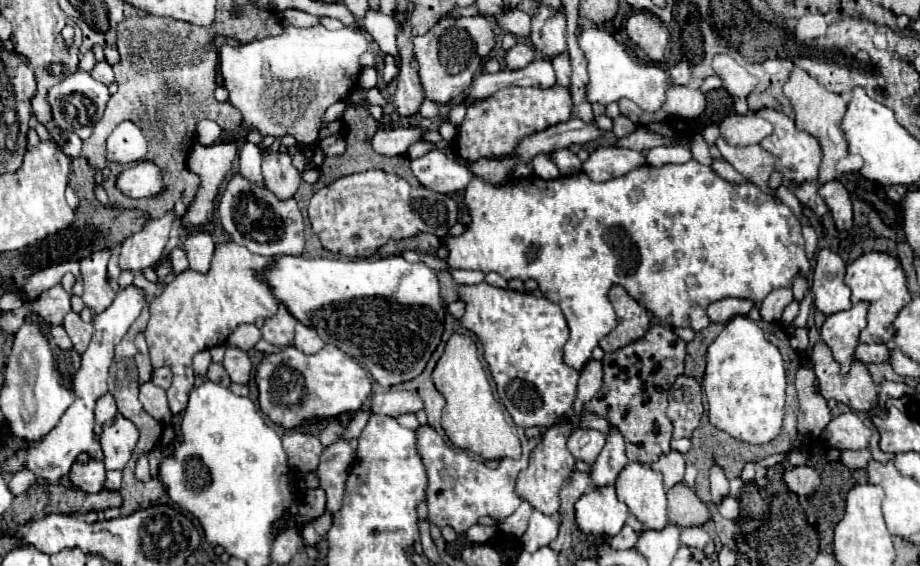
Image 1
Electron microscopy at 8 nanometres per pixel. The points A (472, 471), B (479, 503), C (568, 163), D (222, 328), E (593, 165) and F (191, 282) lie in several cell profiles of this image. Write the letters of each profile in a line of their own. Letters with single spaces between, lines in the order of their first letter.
A B
C
D F
E

